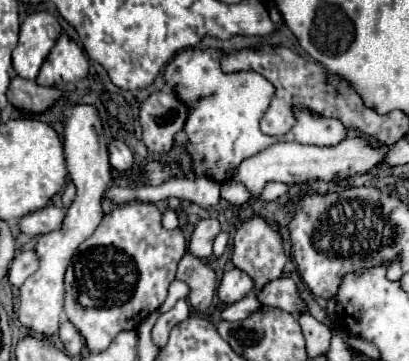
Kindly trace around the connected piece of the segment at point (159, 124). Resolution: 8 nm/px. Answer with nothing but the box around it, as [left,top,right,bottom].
[141,91,187,153]

